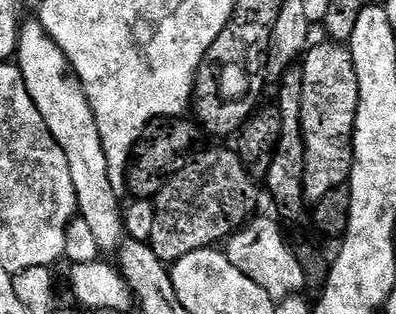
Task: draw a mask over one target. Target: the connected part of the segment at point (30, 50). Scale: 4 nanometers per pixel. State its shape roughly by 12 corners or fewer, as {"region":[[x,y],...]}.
{"region":[[38,19],[17,64],[100,254],[128,236],[97,119]]}

